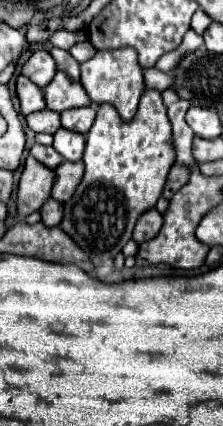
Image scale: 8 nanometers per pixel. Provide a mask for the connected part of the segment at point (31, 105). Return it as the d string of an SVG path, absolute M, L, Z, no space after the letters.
M25 75L17 77L17 95L19 95L19 101L21 101L21 113L23 115L45 109L43 91L35 83L31 83Z

